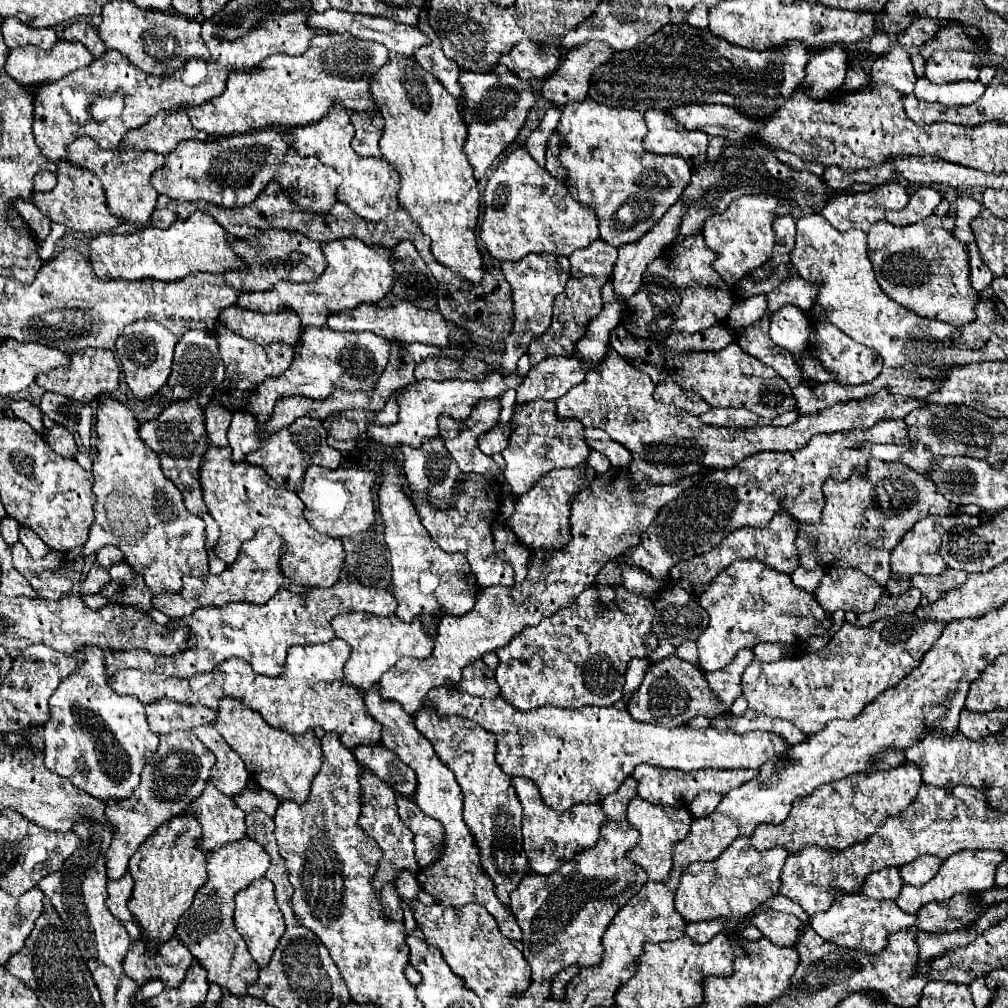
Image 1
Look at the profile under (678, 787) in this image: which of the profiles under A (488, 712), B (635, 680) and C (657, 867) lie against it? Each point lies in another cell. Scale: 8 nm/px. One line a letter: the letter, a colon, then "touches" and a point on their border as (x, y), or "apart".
A: touches (692, 770)
B: apart
C: touches (660, 804)

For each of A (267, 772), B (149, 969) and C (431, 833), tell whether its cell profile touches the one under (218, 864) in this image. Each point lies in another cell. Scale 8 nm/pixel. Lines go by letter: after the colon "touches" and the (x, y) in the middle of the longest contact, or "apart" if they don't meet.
A: apart
B: touches (185, 947)
C: apart

